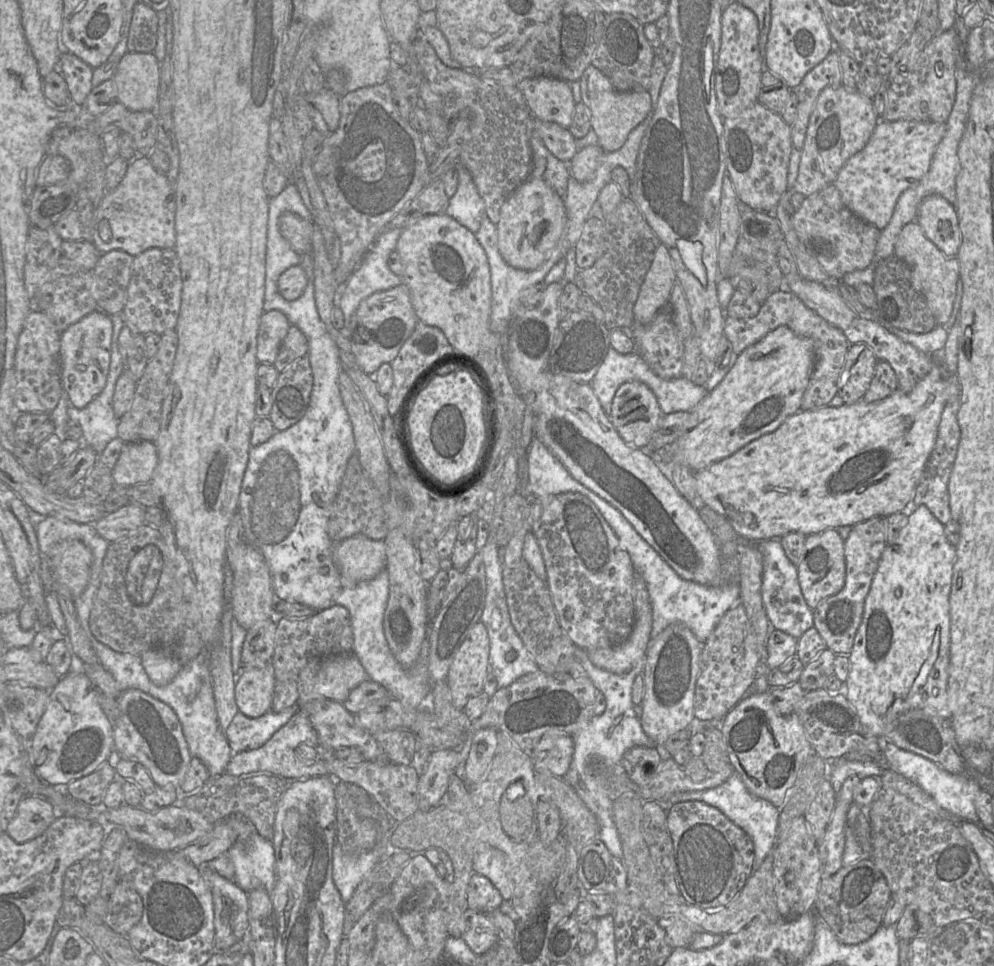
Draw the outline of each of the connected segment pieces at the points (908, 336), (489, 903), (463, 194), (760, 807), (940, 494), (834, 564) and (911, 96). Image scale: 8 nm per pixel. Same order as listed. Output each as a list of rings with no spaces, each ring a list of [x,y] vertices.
[[[963,283],[960,291],[960,295],[957,295],[955,303],[953,303],[952,313],[943,326],[936,326],[933,330],[926,333],[913,333],[905,330],[901,330],[895,327],[885,327],[891,333],[896,335],[902,341],[911,344],[918,350],[929,354],[929,355],[939,355],[945,346],[948,331],[954,325],[956,318],[960,311],[961,300],[963,294]]]
[[[474,873],[467,889],[468,909],[488,913],[498,909],[503,901],[499,890],[485,876]]]
[[[459,163],[457,164],[457,171],[458,188],[449,200],[445,214],[475,234],[486,213],[485,203],[469,171]]]
[[[733,771],[729,778],[721,785],[699,791],[682,791],[674,793],[669,797],[667,803],[662,804],[665,809],[679,802],[700,801],[717,808],[734,824],[742,828],[752,839],[754,845],[754,863],[752,873],[762,864],[769,851],[775,845],[778,828],[778,818],[780,808],[776,808],[767,800],[753,796],[744,786],[739,775]]]
[[[951,397],[944,406],[941,414],[936,442],[931,455],[926,463],[922,477],[917,484],[912,501],[917,505],[926,506],[936,519],[945,525],[952,520],[948,482],[958,452],[961,431],[958,424],[958,412],[961,405],[961,397]]]
[[[827,529],[806,536],[804,556],[797,566],[797,571],[802,594],[812,610],[816,609],[824,599],[837,594],[843,589],[846,579],[844,540],[837,529]]]
[[[954,27],[937,33],[926,45],[912,68],[889,82],[883,121],[915,120],[946,123],[956,98],[958,34]]]

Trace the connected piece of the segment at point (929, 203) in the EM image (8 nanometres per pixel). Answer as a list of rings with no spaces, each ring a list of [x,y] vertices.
[[[940,195],[926,197],[916,222],[925,236],[947,257],[957,257],[961,233],[956,208]]]

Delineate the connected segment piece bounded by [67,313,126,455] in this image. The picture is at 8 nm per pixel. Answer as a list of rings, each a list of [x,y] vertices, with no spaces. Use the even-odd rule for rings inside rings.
[[[122,313],[109,315],[113,323],[112,344],[111,344],[111,360],[109,366],[109,372],[105,387],[87,406],[84,408],[76,408],[72,405],[68,406],[68,417],[78,422],[82,428],[82,442],[83,445],[88,445],[93,448],[99,455],[105,449],[107,444],[118,437],[118,421],[119,418],[114,413],[113,409],[113,395],[116,382],[119,376],[124,372],[124,366],[122,363],[121,353],[118,346],[118,338],[122,328],[126,325]]]

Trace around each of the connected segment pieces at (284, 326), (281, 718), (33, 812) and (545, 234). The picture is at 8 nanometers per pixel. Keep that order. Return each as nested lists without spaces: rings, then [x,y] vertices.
[[[271,310],[261,315],[256,353],[259,363],[273,365],[290,325],[289,320],[281,311]]]
[[[298,705],[288,707],[281,712],[269,710],[257,718],[249,718],[238,711],[225,731],[233,753],[260,748],[298,710]]]
[[[25,795],[18,804],[15,816],[6,822],[4,831],[16,843],[24,843],[43,834],[57,815],[49,801]]]
[[[529,178],[504,202],[497,223],[498,249],[504,260],[520,270],[534,270],[548,257],[566,223],[564,200],[543,178]]]

